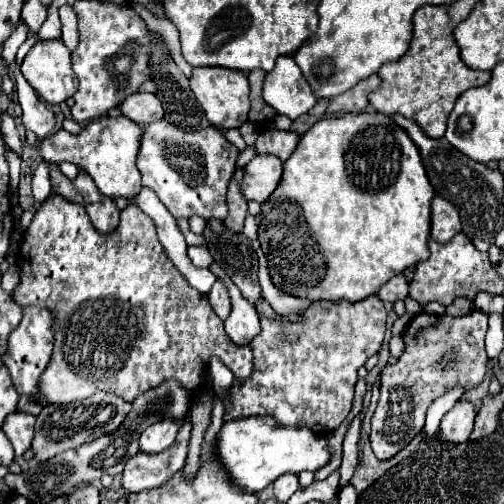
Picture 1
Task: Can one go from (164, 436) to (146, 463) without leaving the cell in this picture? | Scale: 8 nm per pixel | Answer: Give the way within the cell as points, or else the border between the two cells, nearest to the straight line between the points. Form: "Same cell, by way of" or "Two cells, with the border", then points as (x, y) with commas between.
Two cells, with the border (140, 451), (147, 454), (159, 454), (159, 452), (167, 451), (167, 448), (170, 448), (175, 443), (180, 425)

